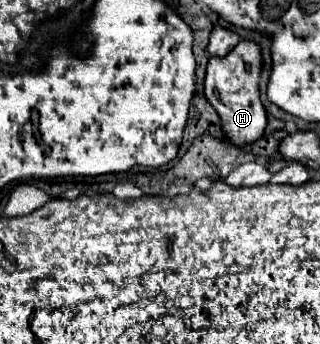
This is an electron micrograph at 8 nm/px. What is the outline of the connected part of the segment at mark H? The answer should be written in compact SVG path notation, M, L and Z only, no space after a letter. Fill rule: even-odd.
M240 42L228 56L210 58L206 68L204 92L208 102L220 116L224 140L236 146L256 142L266 128L266 110L258 96L258 76L262 70L262 54L254 42Z

